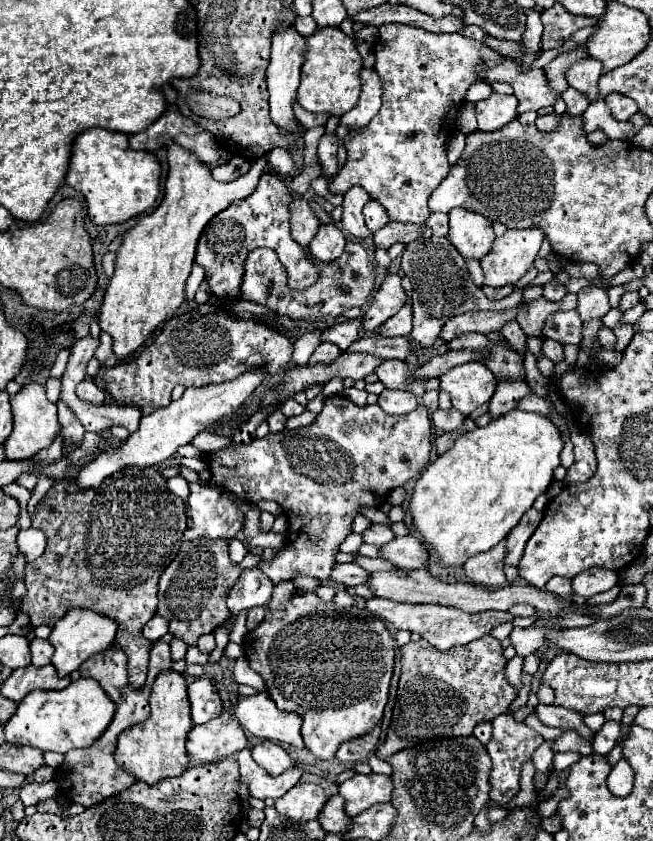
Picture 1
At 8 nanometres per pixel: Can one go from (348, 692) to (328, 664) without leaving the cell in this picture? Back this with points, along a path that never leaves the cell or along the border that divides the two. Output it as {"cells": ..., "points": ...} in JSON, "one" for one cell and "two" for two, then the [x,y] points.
{"cells":"one","points":[[340,678]]}

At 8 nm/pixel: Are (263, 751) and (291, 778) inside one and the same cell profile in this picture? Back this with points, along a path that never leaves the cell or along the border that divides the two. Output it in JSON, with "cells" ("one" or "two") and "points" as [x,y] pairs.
{"cells":"two","points":[[250,748],[255,763],[271,775],[281,775],[281,773],[295,766]]}

